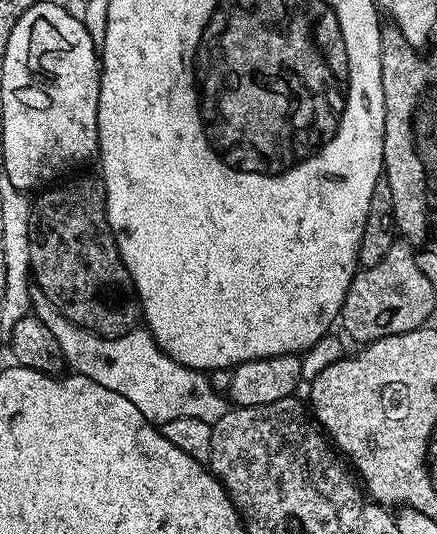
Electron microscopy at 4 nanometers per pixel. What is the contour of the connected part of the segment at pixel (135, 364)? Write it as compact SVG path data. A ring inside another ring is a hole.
M43 297L35 300L34 313L44 320L46 329L58 337L58 345L73 372L95 379L103 387L111 387L114 393L128 396L148 419L163 421L194 417L215 421L224 415L225 396L216 395L215 385L208 384L209 376L205 372L193 371L191 367L176 363L174 357L170 357L157 345L151 331L137 329L119 337L96 335L93 331L71 323L50 300Z

